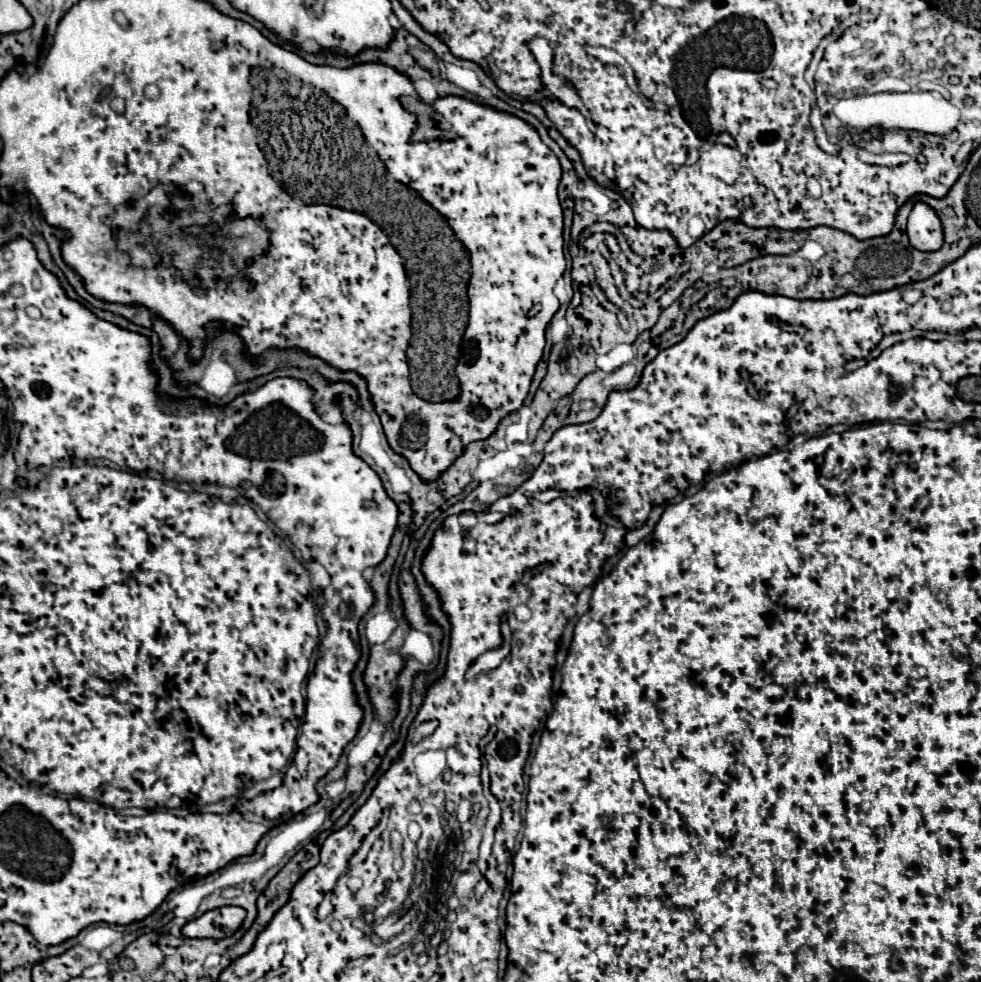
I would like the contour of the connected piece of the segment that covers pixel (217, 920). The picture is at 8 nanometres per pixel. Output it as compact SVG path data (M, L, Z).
M220 907L206 911L198 919L192 919L184 925L182 935L184 937L212 937L222 939L236 933L236 929L242 925L246 917L246 911L242 907Z

